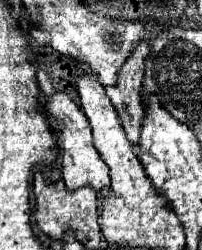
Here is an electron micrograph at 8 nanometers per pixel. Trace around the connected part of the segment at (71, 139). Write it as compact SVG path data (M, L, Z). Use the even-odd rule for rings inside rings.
M55 93L51 97L43 97L47 101L47 111L55 121L59 123L59 141L61 141L61 165L63 165L63 183L69 191L81 189L81 187L93 187L95 191L101 191L109 187L109 167L93 147L93 137L89 129L89 121L85 119L85 113L77 107L77 103L67 93Z

